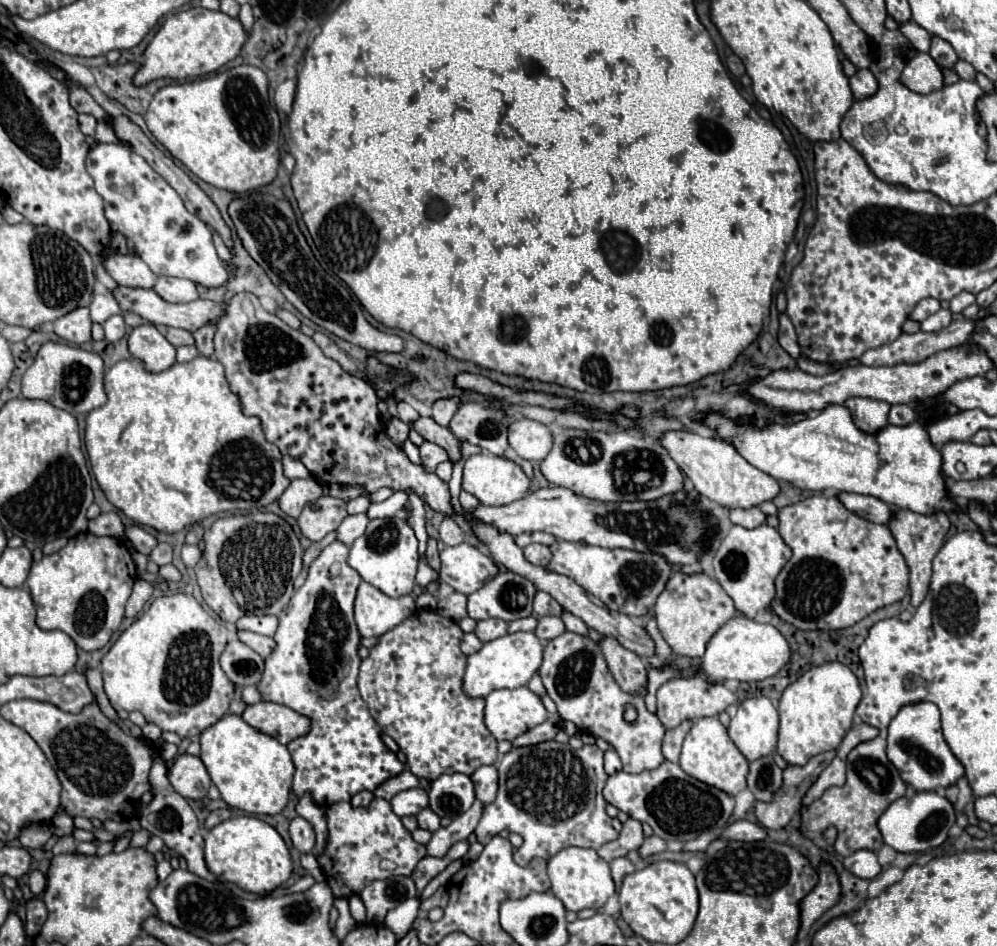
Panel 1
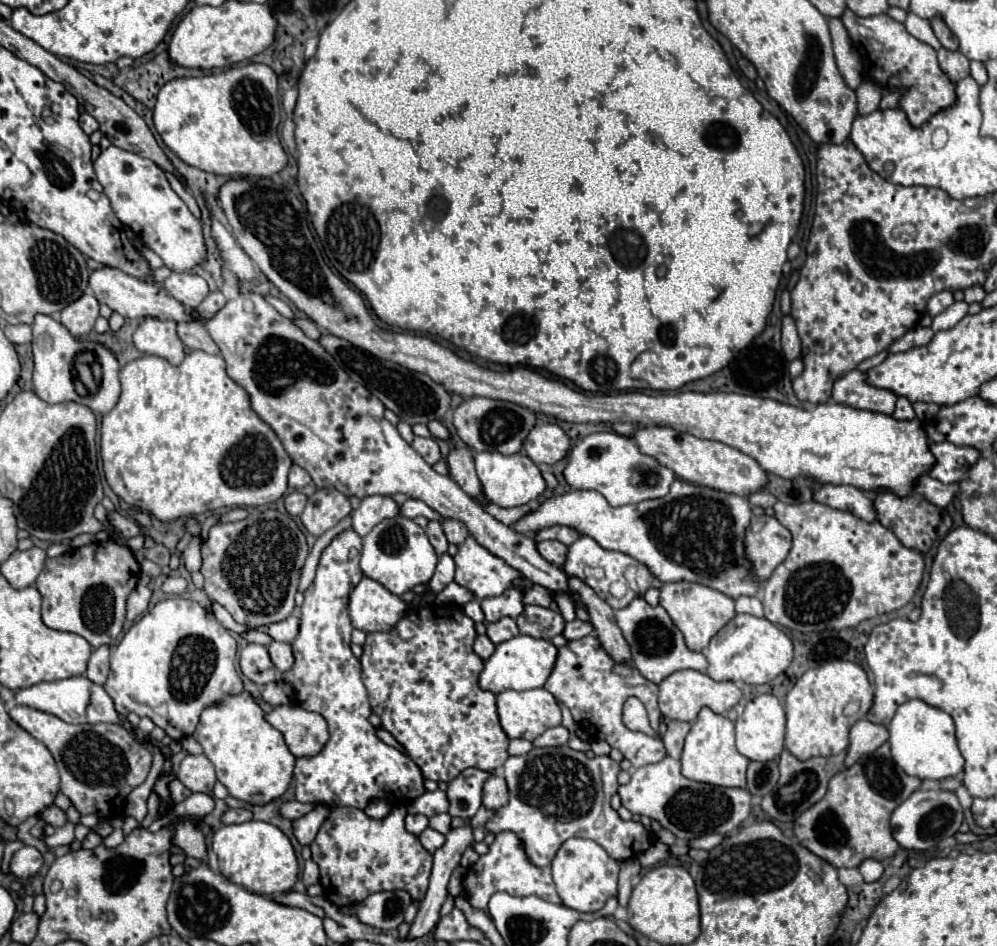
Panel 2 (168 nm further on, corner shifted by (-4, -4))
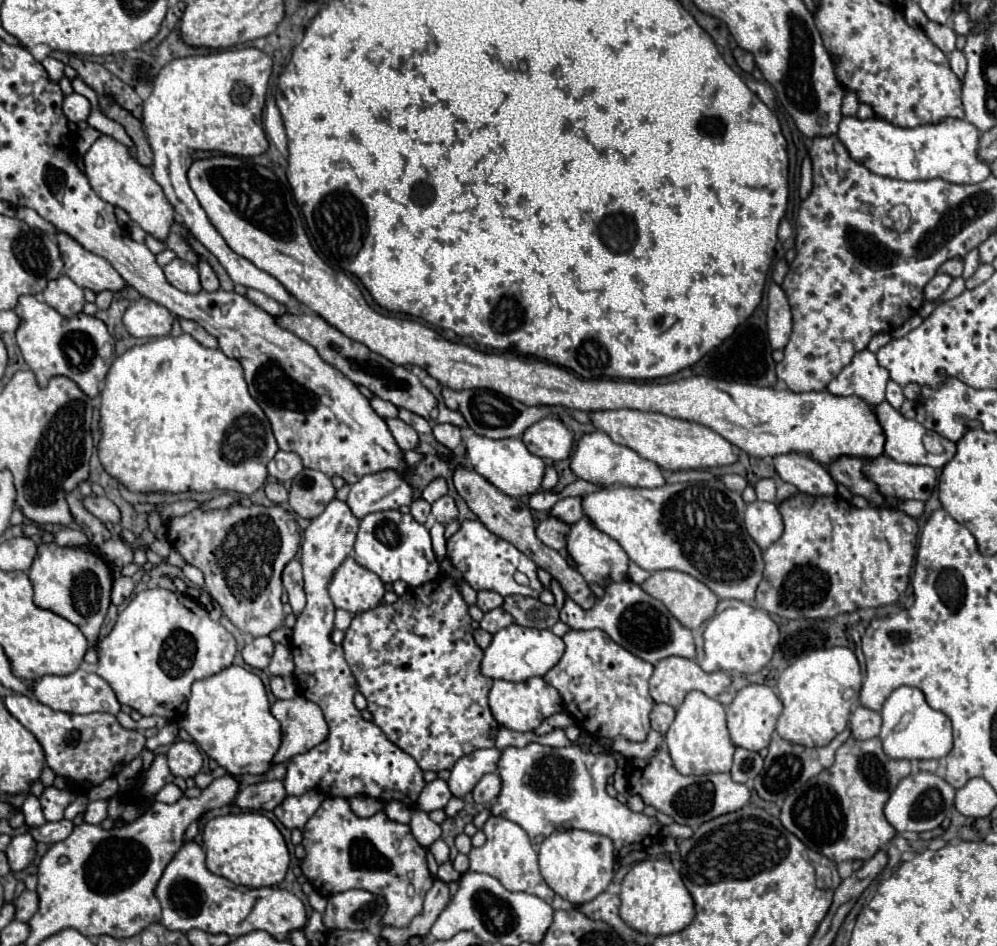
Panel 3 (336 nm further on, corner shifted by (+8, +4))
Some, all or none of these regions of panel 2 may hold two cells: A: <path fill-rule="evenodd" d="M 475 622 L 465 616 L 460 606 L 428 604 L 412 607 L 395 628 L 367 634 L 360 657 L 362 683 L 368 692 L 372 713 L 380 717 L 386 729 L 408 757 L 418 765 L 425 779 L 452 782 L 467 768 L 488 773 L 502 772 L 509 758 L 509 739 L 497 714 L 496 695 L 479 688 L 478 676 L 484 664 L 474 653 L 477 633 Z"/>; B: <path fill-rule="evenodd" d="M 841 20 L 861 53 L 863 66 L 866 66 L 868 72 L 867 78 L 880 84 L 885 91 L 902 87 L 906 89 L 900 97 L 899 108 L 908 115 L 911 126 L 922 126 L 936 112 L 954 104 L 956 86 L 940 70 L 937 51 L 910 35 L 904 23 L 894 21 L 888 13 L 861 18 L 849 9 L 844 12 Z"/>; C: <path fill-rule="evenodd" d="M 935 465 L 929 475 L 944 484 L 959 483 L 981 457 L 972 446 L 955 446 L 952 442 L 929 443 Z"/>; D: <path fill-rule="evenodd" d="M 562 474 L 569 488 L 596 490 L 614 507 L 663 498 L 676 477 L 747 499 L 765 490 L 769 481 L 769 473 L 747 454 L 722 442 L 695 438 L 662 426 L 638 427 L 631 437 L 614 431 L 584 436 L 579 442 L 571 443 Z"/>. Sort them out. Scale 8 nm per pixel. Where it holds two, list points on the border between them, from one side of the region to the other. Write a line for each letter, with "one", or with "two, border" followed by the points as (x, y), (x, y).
A: one
B: one
C: one
D: two, border (631, 436), (641, 451), (647, 455), (653, 455), (661, 463), (669, 467), (676, 476)

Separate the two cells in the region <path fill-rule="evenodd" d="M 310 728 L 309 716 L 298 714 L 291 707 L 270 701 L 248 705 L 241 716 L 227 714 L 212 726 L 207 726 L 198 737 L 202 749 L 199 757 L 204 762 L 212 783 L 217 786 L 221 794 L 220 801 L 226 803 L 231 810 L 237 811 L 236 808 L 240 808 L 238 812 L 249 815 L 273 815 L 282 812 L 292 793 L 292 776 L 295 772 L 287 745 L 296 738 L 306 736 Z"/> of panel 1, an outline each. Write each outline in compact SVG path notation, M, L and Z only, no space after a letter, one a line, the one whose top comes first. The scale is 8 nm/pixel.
M270 701L248 705L241 715L247 724L285 745L296 738L306 736L311 728L309 716L298 714L291 707Z
M227 714L212 726L207 726L199 735L198 741L202 749L199 757L204 762L212 783L221 794L220 801L226 803L231 810L237 811L236 808L240 808L238 812L255 816L278 814L284 810L292 793L292 776L295 772L287 745L280 744L276 738L261 730L256 730L238 714Z

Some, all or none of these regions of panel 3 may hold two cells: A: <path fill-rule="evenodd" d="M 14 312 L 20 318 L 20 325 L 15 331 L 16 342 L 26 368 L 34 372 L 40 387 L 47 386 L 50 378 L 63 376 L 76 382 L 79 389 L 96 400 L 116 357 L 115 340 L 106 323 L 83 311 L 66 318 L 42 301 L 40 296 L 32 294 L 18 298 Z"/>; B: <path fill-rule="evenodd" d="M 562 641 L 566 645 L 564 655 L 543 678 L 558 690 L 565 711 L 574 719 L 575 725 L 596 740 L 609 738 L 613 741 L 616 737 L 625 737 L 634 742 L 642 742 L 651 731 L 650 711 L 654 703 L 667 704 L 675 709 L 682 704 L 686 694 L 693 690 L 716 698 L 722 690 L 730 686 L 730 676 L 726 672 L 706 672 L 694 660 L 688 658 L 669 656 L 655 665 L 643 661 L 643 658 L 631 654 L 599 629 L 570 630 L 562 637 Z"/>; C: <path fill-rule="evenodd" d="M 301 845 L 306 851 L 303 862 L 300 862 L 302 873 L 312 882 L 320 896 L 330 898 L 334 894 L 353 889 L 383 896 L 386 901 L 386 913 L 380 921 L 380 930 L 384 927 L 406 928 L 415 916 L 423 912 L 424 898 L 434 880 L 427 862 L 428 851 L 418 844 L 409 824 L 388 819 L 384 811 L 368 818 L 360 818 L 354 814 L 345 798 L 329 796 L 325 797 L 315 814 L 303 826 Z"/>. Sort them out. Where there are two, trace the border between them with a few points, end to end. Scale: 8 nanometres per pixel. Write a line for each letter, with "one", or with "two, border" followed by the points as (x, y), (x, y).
A: one
B: two, border (654, 665), (648, 681), (648, 691), (650, 697), (655, 702)
C: one

